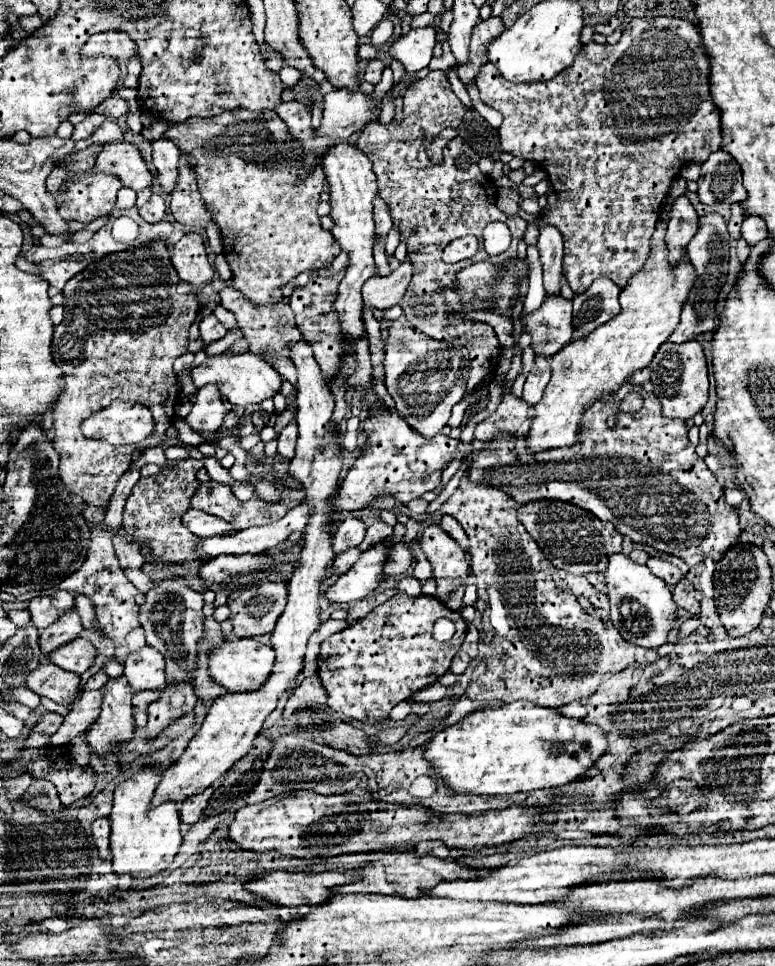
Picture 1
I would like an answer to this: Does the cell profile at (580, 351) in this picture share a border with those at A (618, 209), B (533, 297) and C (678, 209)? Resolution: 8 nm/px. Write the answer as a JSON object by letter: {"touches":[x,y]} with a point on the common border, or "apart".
{"A":{"touches":[641,267]},"B":"apart","C":{"touches":[667,255]}}

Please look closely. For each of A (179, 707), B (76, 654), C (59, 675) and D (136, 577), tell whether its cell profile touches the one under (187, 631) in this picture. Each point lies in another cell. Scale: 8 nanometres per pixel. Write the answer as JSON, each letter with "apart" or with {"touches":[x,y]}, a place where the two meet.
{"A":{"touches":[179,683]},"B":"apart","C":"apart","D":{"touches":[150,590]}}

